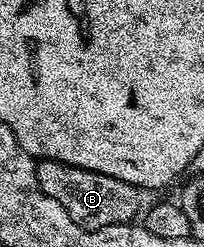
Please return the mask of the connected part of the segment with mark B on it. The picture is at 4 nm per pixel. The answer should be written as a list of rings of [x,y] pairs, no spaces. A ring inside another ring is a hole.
[[[36,161],[38,187],[54,199],[84,229],[101,229],[115,225],[127,225],[141,216],[141,190],[130,183],[122,183],[122,179],[114,179],[114,175],[102,175],[98,171],[86,171],[82,167],[74,167],[57,161]]]

